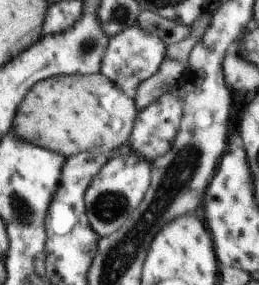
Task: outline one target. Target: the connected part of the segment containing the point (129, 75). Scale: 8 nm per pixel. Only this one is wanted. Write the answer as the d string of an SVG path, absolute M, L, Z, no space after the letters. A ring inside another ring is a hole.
M134 25L111 37L104 52L100 73L133 98L137 86L149 79L160 68L162 61L166 58L166 45L155 32L148 32L141 26Z

